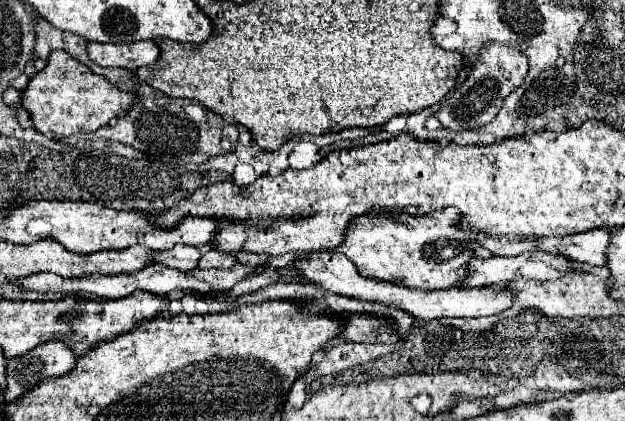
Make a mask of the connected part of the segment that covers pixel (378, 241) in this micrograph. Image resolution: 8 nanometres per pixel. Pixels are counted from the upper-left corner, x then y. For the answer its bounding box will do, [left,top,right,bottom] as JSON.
[337,207,473,291]

